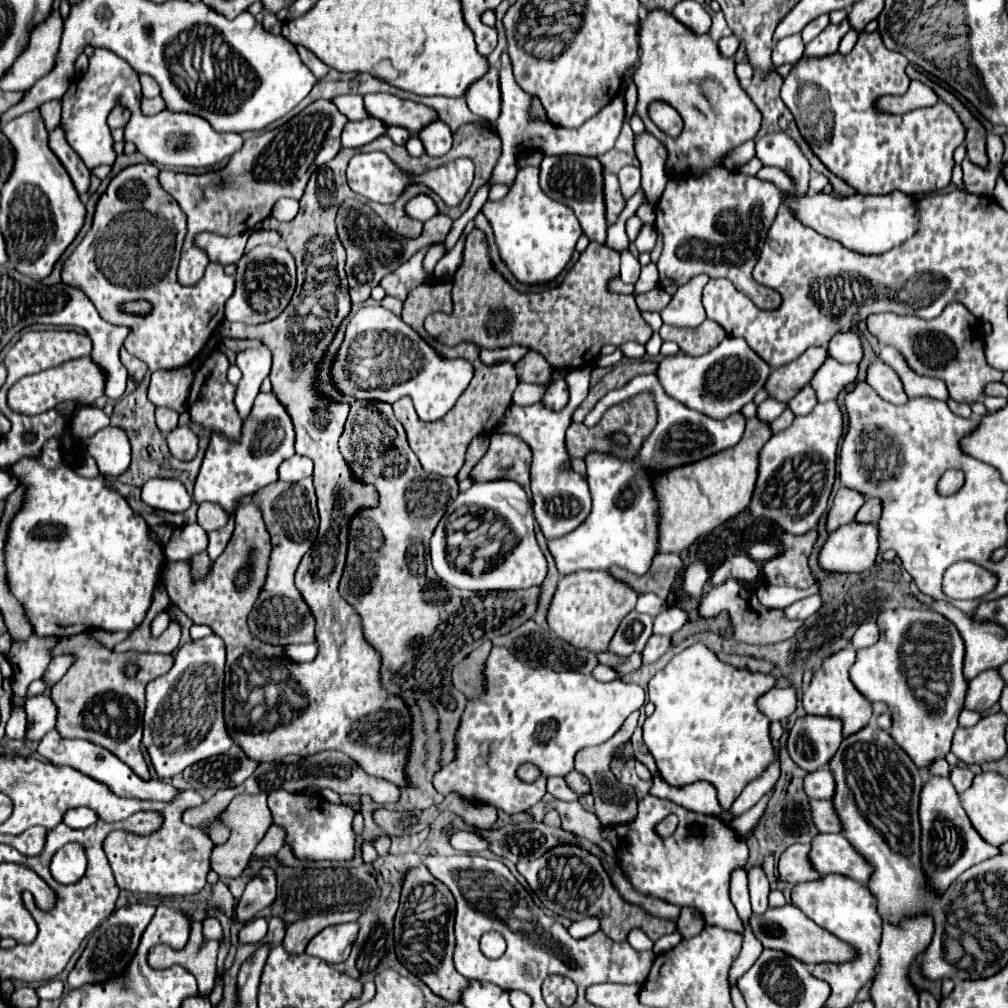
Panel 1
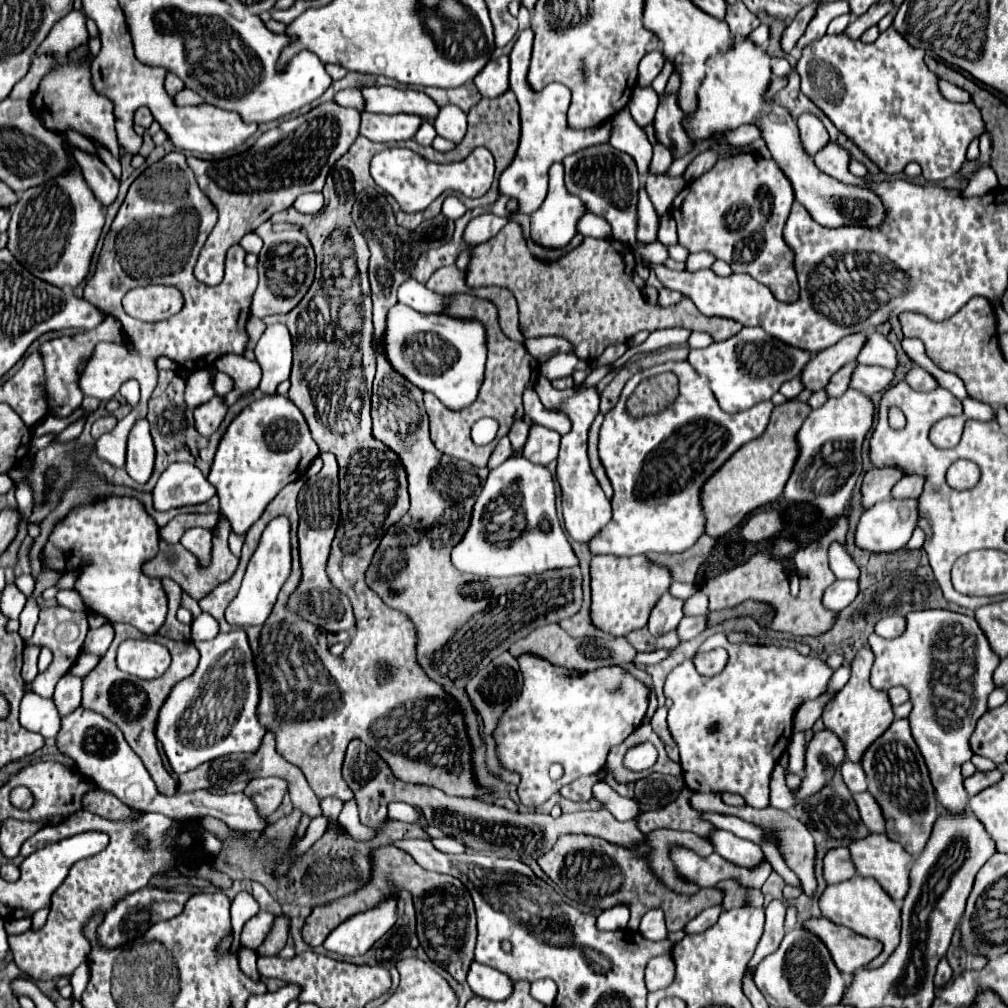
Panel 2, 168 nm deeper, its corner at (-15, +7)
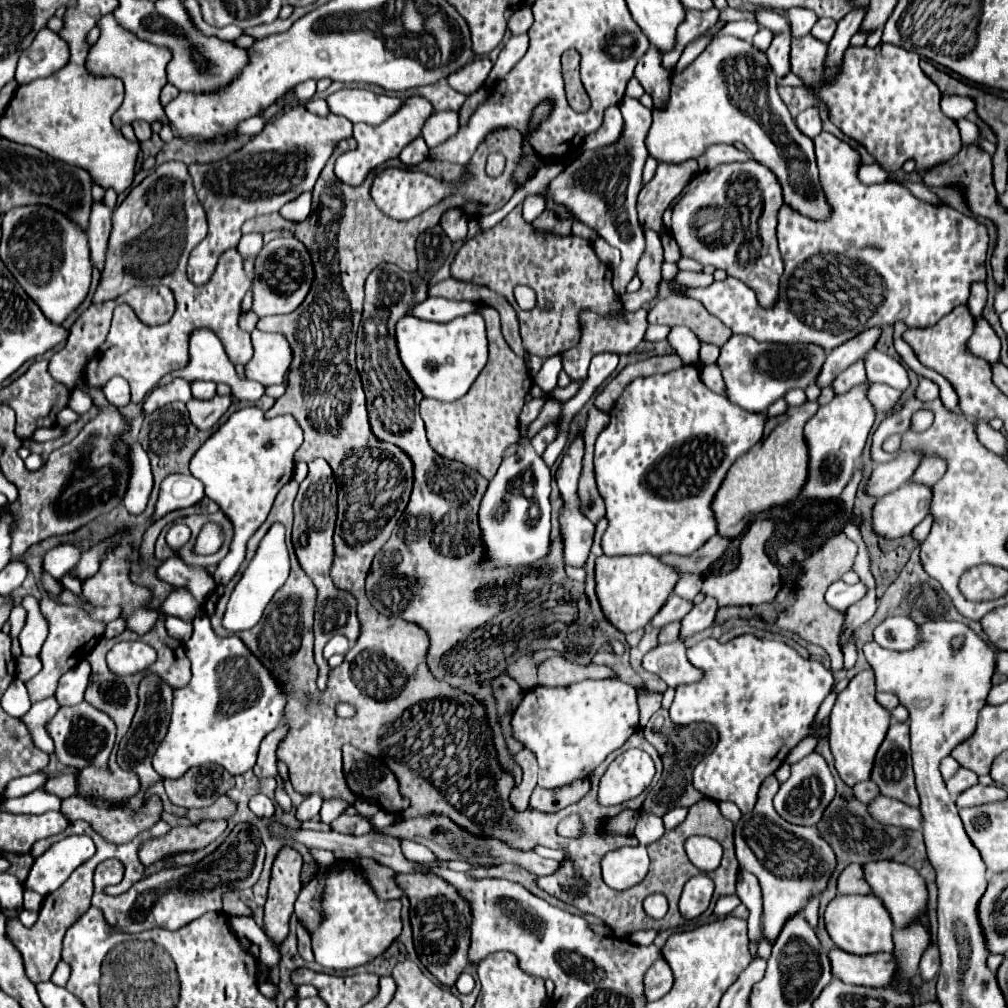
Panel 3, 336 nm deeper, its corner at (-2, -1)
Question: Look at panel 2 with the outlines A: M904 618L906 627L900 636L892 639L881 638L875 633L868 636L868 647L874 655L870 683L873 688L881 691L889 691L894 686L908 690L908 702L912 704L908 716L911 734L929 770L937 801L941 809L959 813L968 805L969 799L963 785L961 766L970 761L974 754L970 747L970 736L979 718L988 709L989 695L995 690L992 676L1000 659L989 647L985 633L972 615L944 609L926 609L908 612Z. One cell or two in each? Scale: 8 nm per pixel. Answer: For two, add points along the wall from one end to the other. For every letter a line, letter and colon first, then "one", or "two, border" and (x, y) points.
A: one

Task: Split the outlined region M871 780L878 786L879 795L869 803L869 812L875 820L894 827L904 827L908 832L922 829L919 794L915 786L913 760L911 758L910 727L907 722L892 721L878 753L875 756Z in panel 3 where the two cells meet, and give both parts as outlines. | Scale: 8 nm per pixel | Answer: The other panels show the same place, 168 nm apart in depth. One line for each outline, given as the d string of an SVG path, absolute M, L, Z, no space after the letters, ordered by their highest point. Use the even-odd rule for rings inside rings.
M892 721L878 753L875 756L871 780L878 786L881 795L919 807L919 794L915 786L913 760L911 758L910 727L907 722Z
M879 795L869 803L869 812L875 820L894 827L904 827L908 832L922 829L922 815L919 807Z

